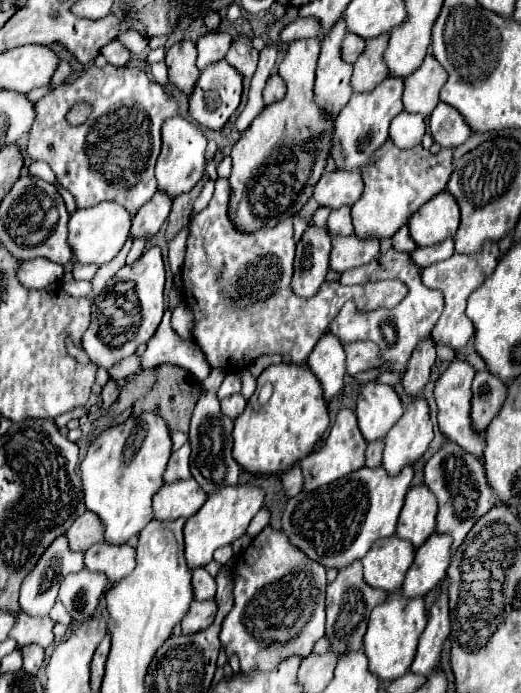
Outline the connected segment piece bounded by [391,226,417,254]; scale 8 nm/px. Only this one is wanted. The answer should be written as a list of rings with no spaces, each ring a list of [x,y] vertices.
[[[403,226],[393,238],[391,238],[391,242],[393,242],[393,248],[395,250],[399,250],[399,252],[413,252],[415,248],[417,248],[417,244],[411,240],[411,236],[409,236],[409,228],[407,226]]]

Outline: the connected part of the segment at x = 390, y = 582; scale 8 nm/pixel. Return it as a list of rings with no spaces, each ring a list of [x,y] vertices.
[[[389,536],[377,540],[367,556],[361,560],[363,564],[363,580],[379,590],[395,592],[403,584],[403,578],[413,564],[415,548],[397,536]]]

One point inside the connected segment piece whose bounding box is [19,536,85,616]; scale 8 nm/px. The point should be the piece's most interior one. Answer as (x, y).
(39, 591)

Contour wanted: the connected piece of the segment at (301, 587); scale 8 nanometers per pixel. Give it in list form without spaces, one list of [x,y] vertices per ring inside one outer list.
[[[267,526],[235,558],[231,576],[235,604],[225,616],[219,634],[227,658],[233,654],[239,656],[241,672],[249,676],[255,670],[273,670],[281,660],[289,656],[309,656],[315,642],[325,636],[325,568],[299,552],[299,548],[295,548],[289,538],[285,538],[283,530],[273,530],[271,526]]]

